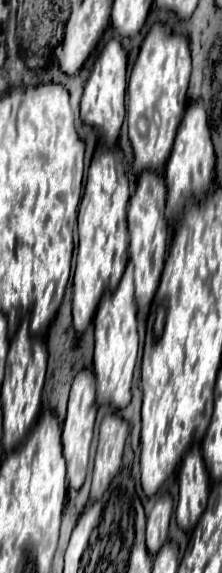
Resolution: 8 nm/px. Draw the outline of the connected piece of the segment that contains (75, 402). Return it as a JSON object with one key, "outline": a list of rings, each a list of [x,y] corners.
{"outline":[[[82,370],[72,384],[70,390],[70,402],[68,402],[68,416],[64,422],[64,432],[62,432],[62,448],[64,448],[64,458],[68,464],[68,486],[72,490],[80,490],[86,478],[86,468],[88,468],[88,456],[90,456],[90,444],[94,436],[94,420],[96,420],[96,380],[92,370]]]}

